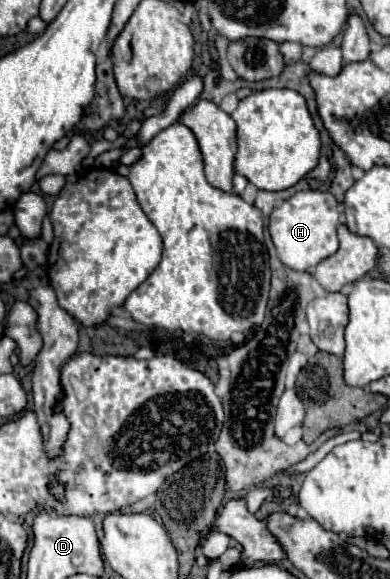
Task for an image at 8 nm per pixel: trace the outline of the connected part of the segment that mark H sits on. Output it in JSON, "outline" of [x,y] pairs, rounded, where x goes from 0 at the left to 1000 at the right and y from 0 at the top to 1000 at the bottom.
{"outline":[[[774,328],[738,342],[723,356],[713,356],[692,370],[687,394],[723,456],[733,456],[738,463],[795,466],[795,459],[810,459],[836,442],[851,442],[867,432],[867,377],[867,349],[846,332]]]}

